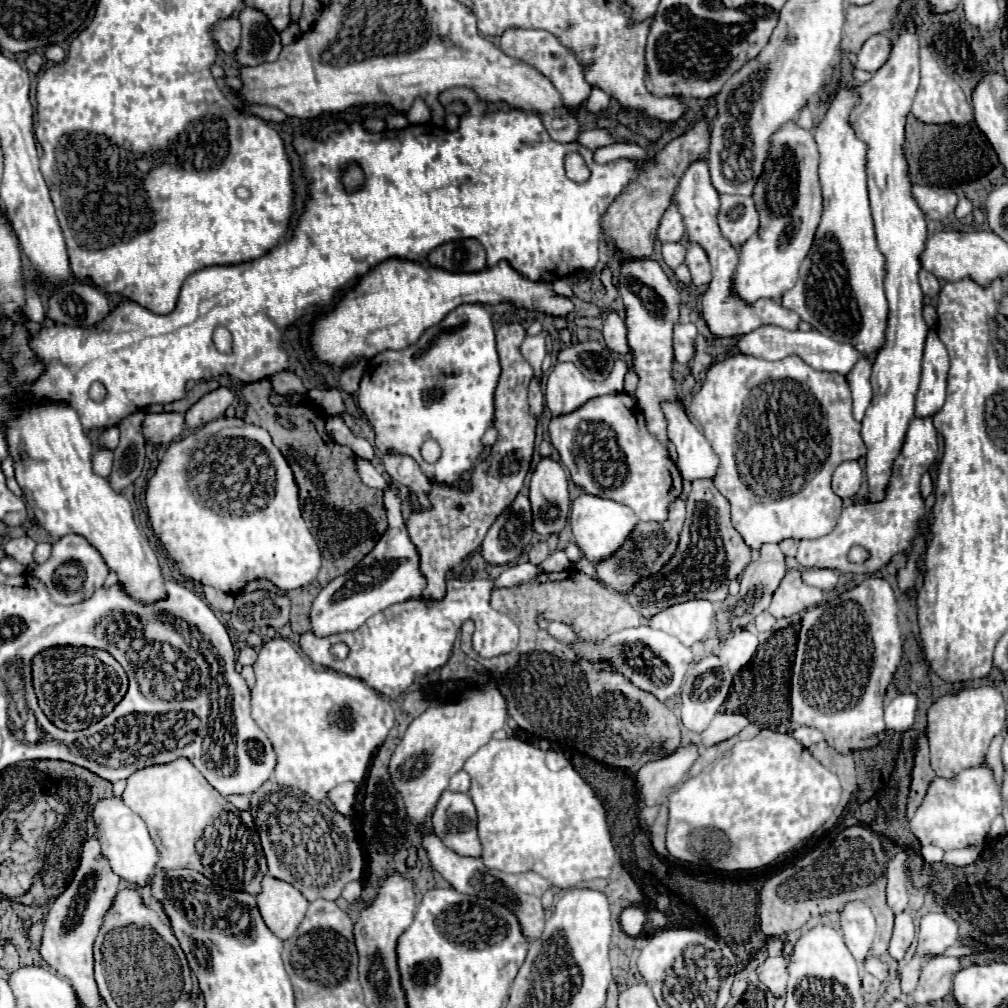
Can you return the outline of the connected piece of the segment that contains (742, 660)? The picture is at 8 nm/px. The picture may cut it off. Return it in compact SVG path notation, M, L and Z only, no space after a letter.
M740 628L730 632L730 636L724 640L724 646L720 648L720 654L722 654L722 660L728 664L730 672L736 674L742 666L748 664L756 648L758 648L756 632L748 628Z

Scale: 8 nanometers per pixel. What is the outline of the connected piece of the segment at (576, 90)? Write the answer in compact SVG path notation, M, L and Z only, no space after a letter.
M508 28L502 34L502 38L500 38L500 48L508 56L518 58L518 60L524 60L524 62L532 64L534 68L538 68L540 72L544 72L552 80L552 84L556 86L556 90L562 94L562 100L564 100L564 104L568 108L576 108L576 106L580 106L588 98L588 92L592 90L592 86L584 80L584 74L582 74L582 68L580 68L578 60L550 32Z

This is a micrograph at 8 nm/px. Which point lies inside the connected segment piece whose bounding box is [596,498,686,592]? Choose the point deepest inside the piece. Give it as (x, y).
(650, 547)

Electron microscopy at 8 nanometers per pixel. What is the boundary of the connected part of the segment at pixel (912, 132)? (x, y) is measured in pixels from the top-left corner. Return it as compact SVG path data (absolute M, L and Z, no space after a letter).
M912 114L906 124L906 156L912 172L912 184L958 186L984 176L994 164L996 154L980 128L970 124L922 124Z

